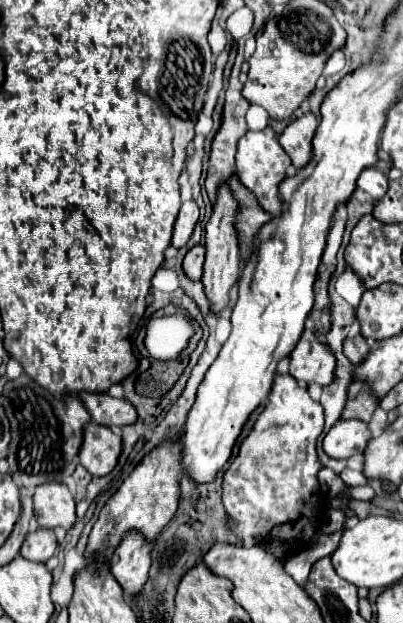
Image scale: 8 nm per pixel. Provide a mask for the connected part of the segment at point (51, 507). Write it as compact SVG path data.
M46 482L34 490L34 516L42 528L72 528L76 522L74 496L62 482Z

